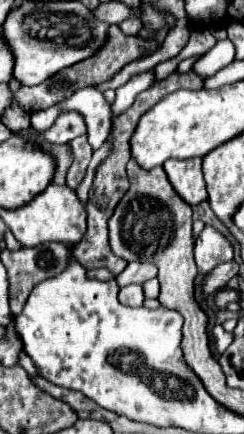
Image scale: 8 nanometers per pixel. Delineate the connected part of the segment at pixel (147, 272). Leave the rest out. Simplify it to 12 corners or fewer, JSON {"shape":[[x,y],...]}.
{"shape":[[128,263],[116,277],[120,287],[146,283],[158,273],[152,263]]}

